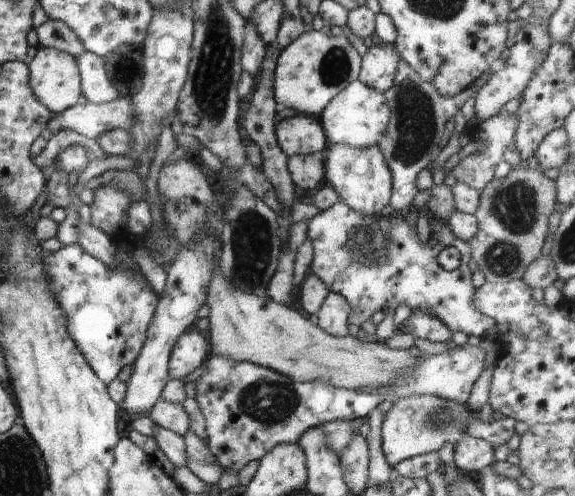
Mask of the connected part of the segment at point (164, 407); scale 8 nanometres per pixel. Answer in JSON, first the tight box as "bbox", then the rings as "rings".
{"bbox":[147,398,190,436],"rings":[[[160,398],[147,415],[156,426],[163,426],[179,436],[185,436],[189,432],[190,420],[182,404]]]}

